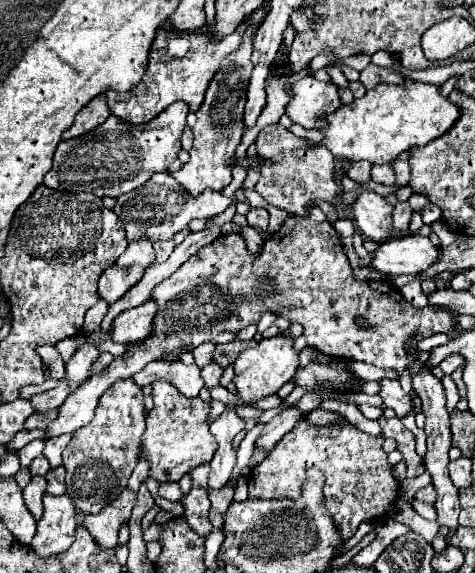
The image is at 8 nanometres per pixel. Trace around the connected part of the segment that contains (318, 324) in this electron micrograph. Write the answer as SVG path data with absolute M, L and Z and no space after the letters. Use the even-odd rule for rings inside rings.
M313 207L309 215L289 217L277 233L263 241L257 253L247 249L241 233L221 235L183 263L169 279L159 283L151 293L151 301L157 303L151 335L137 345L129 345L127 353L115 357L107 369L93 375L79 391L71 393L59 407L57 417L47 423L47 437L73 433L87 425L93 419L99 397L117 379L131 377L147 363L165 359L167 355L193 353L195 347L213 341L215 335L223 331L239 333L243 327L257 325L263 313L271 311L277 317L301 323L307 345L319 349L323 355L371 363L381 369L393 369L399 375L405 371L411 373L413 389L423 401L427 433L425 467L437 489L437 523L449 531L459 527L459 495L447 471L451 431L445 391L441 381L431 373L429 365L419 361L421 351L417 349L419 341L435 333L455 337L457 321L453 313L443 307L427 305L423 309L415 309L389 281L357 281L347 255L343 253L341 237L319 207ZM361 319L365 319L371 327L361 327Z

